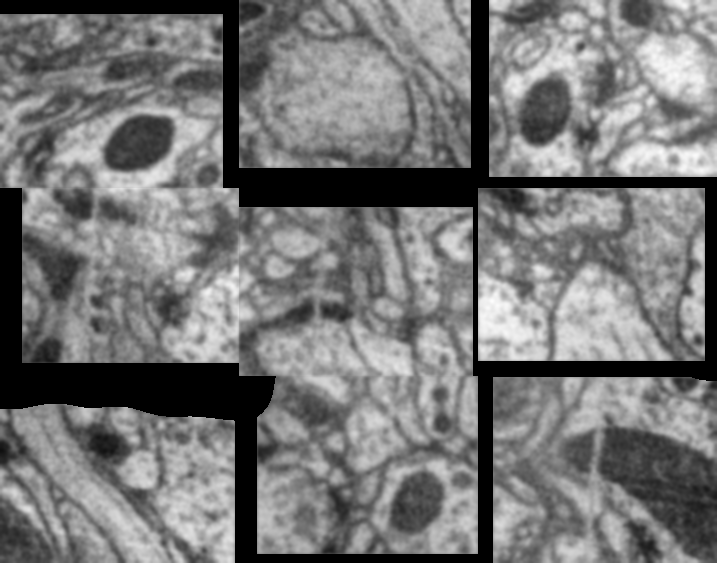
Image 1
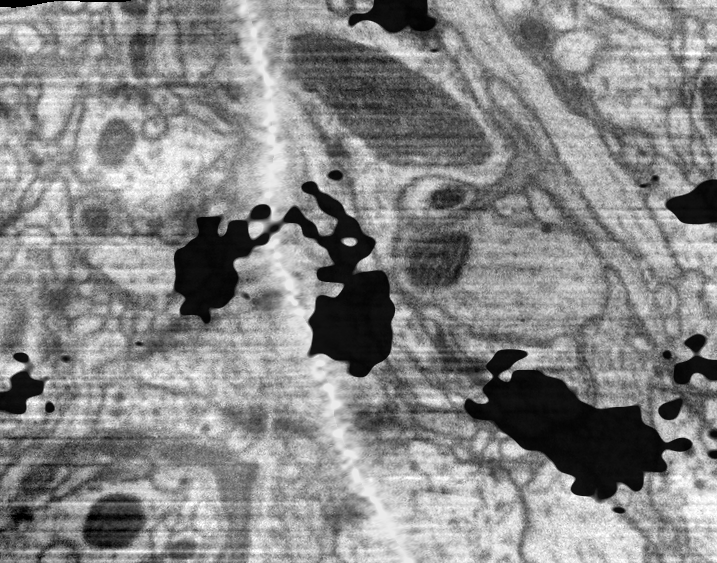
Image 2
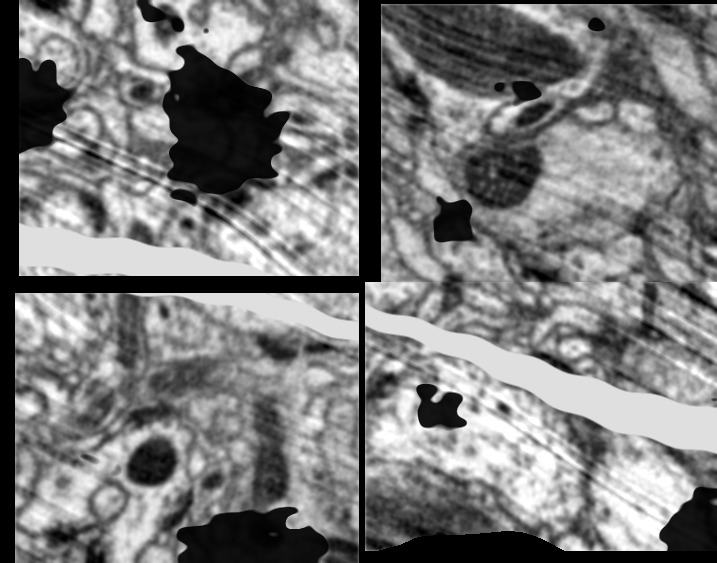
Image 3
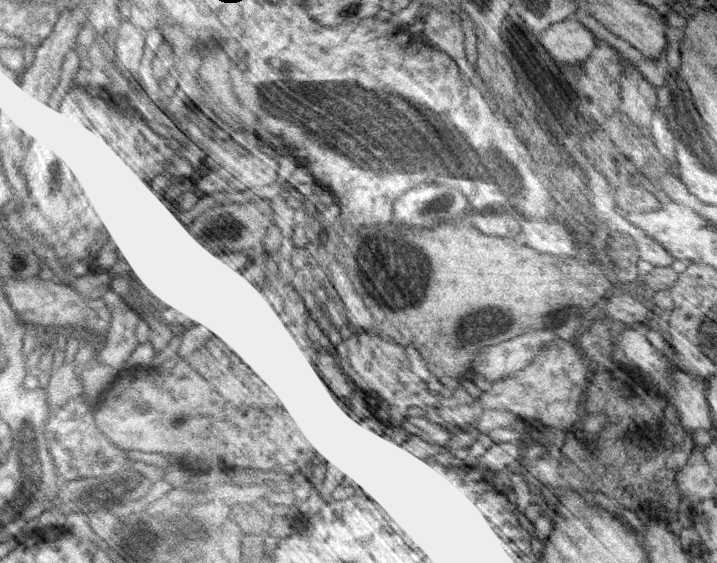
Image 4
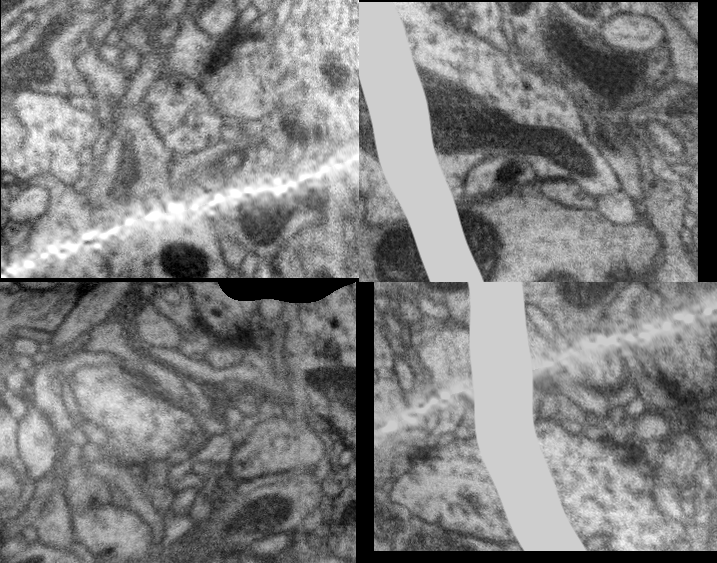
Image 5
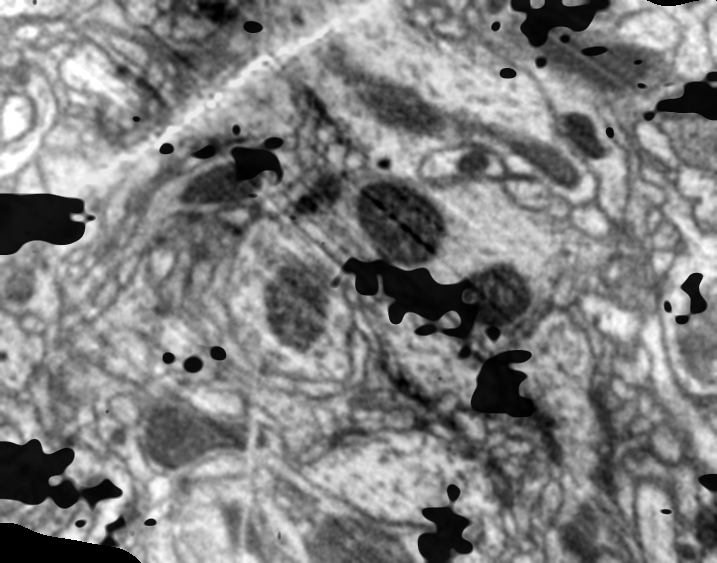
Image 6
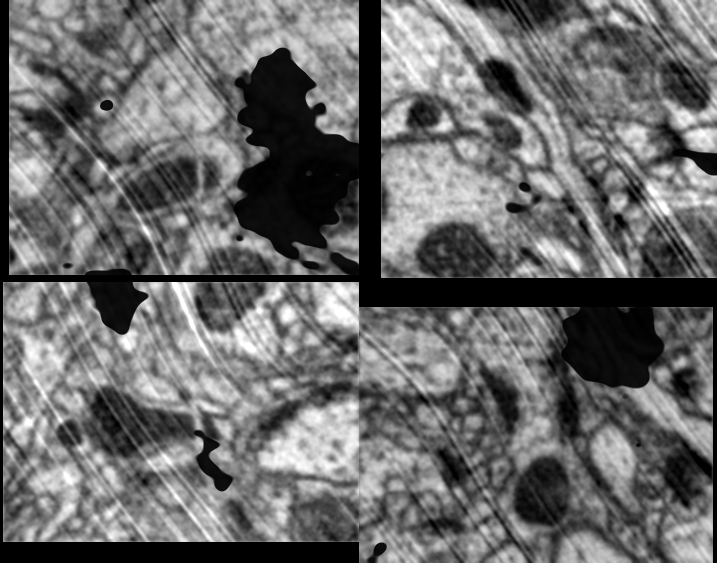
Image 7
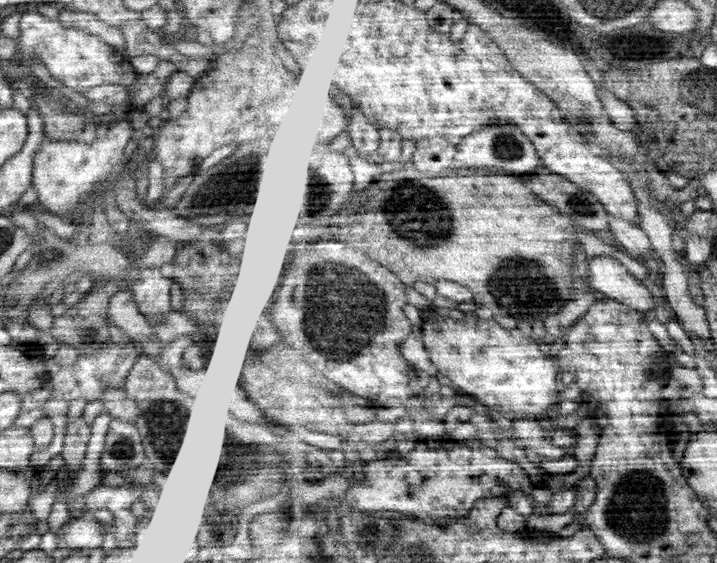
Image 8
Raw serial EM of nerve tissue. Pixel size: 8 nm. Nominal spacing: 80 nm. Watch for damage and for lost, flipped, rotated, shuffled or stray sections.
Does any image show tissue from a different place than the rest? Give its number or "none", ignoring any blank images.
none

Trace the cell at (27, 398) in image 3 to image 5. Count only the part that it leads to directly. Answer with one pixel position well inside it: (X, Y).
(30, 203)

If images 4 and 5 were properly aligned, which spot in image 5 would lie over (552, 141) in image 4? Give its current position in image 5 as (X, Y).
(604, 116)

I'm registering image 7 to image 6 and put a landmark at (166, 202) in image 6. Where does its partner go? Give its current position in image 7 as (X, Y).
(101, 213)

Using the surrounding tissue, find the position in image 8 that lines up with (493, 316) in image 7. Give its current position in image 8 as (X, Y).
(583, 330)

